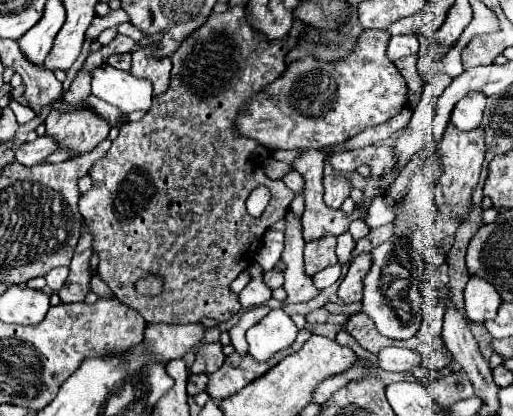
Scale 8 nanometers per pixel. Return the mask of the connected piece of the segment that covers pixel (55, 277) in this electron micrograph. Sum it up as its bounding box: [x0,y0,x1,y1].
[45,267,69,293]

